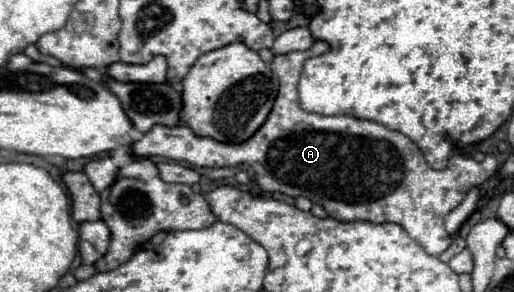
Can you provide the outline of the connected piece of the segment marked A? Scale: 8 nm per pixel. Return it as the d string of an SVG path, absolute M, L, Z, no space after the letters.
M316 41L308 51L276 55L272 61L274 75L280 79L280 91L264 125L242 143L220 143L212 137L198 137L188 125L166 129L156 125L140 141L134 143L138 157L168 157L188 161L196 167L238 167L262 163L262 189L278 191L290 197L308 197L322 205L330 217L338 221L372 221L398 223L406 233L430 255L444 253L452 237L444 229L444 217L462 203L474 185L486 183L498 171L494 155L484 161L462 155L456 147L446 169L432 169L424 161L414 141L388 127L358 119L354 115L326 117L308 113L298 103L298 79L306 59L322 55L330 49L326 41Z

